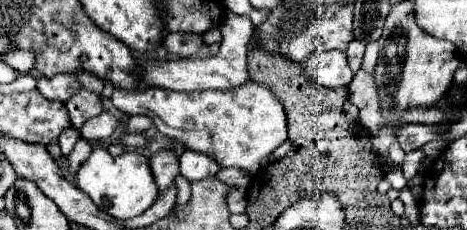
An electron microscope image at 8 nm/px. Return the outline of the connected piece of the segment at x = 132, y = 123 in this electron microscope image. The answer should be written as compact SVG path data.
M141 115L129 117L129 123L127 123L127 127L125 127L125 133L145 133L151 125L153 125L153 123L151 123L149 117L141 117Z

